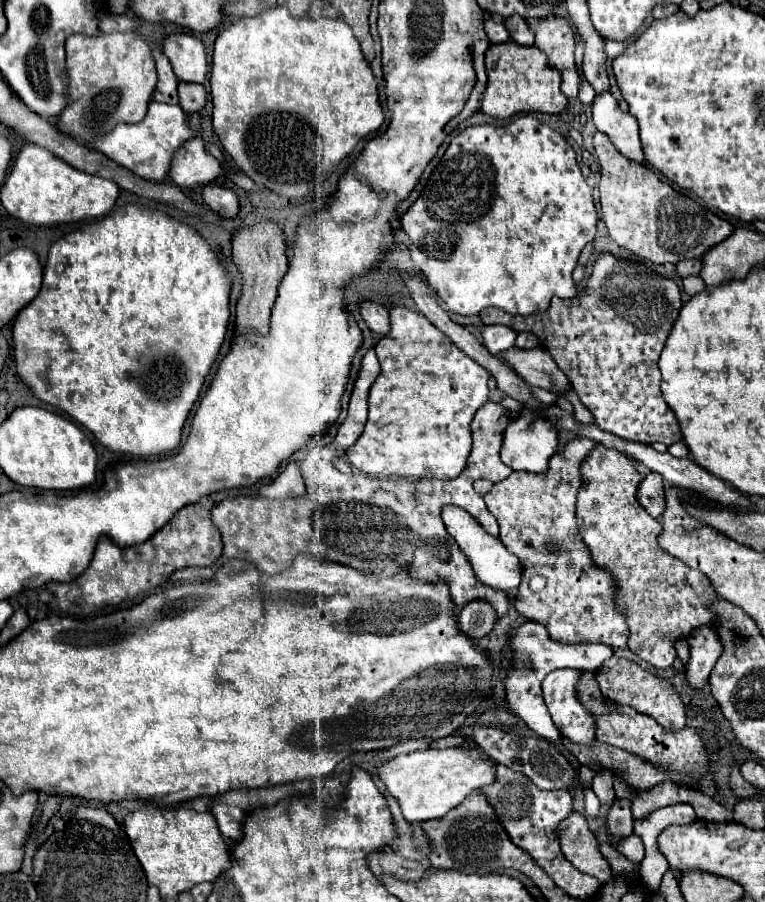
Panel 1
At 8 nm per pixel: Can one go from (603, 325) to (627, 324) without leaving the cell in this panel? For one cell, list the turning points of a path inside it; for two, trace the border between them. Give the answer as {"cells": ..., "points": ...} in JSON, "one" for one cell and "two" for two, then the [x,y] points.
{"cells":"one","points":[[615,328]]}

